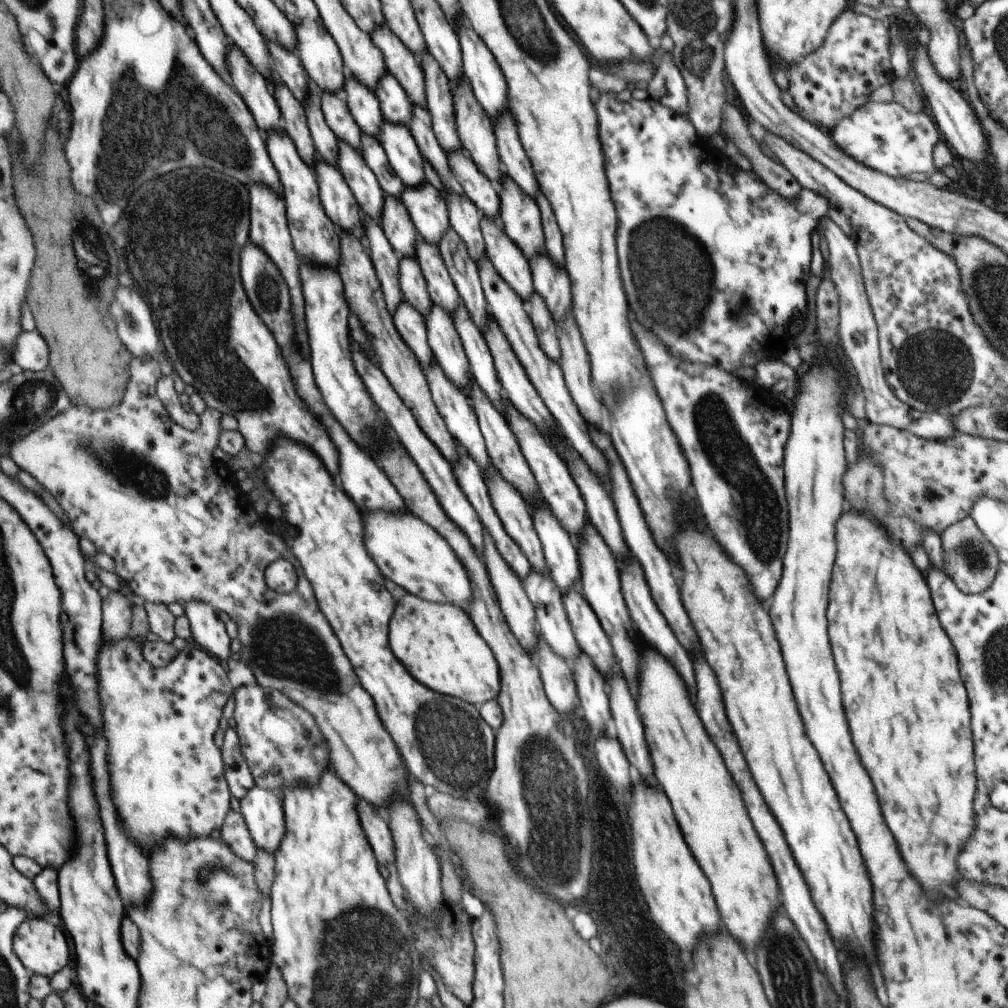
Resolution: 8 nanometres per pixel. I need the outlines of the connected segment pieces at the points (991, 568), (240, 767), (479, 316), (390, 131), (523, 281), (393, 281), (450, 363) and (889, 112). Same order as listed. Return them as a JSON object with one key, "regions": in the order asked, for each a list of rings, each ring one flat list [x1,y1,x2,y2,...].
{"regions":[[[970,516,965,517,944,528,939,535,942,570,954,584,967,595,974,595,989,588,998,569,998,554,990,540,977,528,974,520]],[[228,727,225,731,222,751,226,761,226,777,230,791,237,799,245,799,256,782,243,754,242,742,235,728]],[[451,227,443,233,437,245,460,300,464,302,473,324,483,332,489,314,477,263,468,255,465,243]],[[383,119,379,127,378,141,386,154,389,166,405,187,416,187,425,181,422,169,424,158,408,127]],[[482,216,479,226,485,257,526,304,528,296,534,290,528,260,505,234,503,227,497,226,492,218]],[[361,212,363,234,369,245,370,259,375,265,375,272,381,282,382,295,385,297,386,309,391,316,395,307,403,300,398,285,398,259,380,223]],[[432,304,424,316,424,323,432,358,438,362,443,374,467,395,470,370,452,316,443,307]],[[893,100,869,101,839,120,829,133,844,153,883,174,905,178,915,172,929,177,937,171,931,160,931,149,941,134,926,110,910,113]]]}

